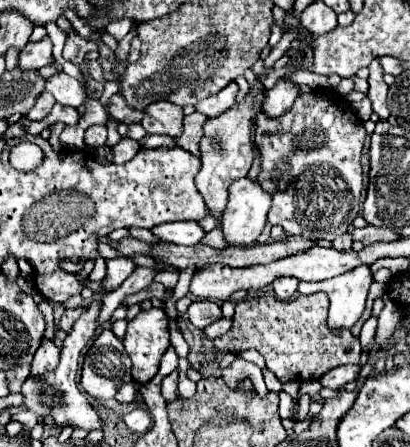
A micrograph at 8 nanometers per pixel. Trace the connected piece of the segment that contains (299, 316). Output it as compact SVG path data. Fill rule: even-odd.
M324 292L294 298L288 302L288 308L282 308L282 304L270 304L270 298L246 298L236 304L232 328L224 334L224 340L228 342L226 348L228 350L256 348L264 356L268 370L272 370L280 382L318 380L322 374L326 374L336 366L360 362L360 340L350 330L330 332L326 316L328 316L328 296Z

